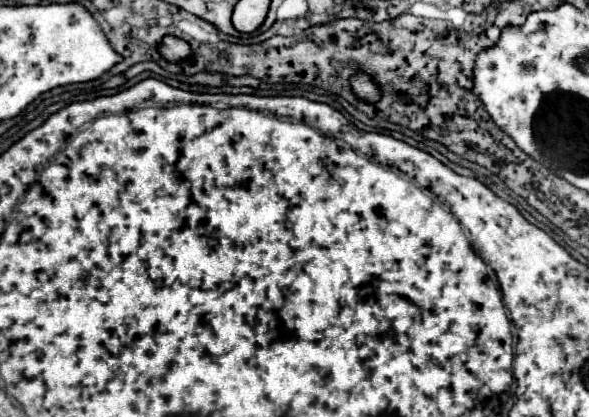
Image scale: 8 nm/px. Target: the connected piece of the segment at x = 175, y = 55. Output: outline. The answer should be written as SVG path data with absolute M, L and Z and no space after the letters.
M165 35L159 45L157 45L159 55L169 61L169 63L183 63L183 61L193 61L193 49L187 41L173 37L173 35Z

